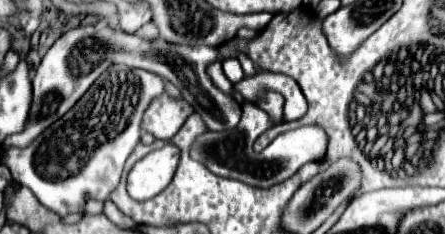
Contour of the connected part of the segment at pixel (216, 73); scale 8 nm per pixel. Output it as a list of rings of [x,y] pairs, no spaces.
[[[215,61],[213,65],[209,65],[207,71],[209,71],[213,83],[215,83],[223,93],[231,93],[231,91],[233,91],[233,83],[225,77],[225,73],[223,73],[223,69],[221,69],[221,61]]]

